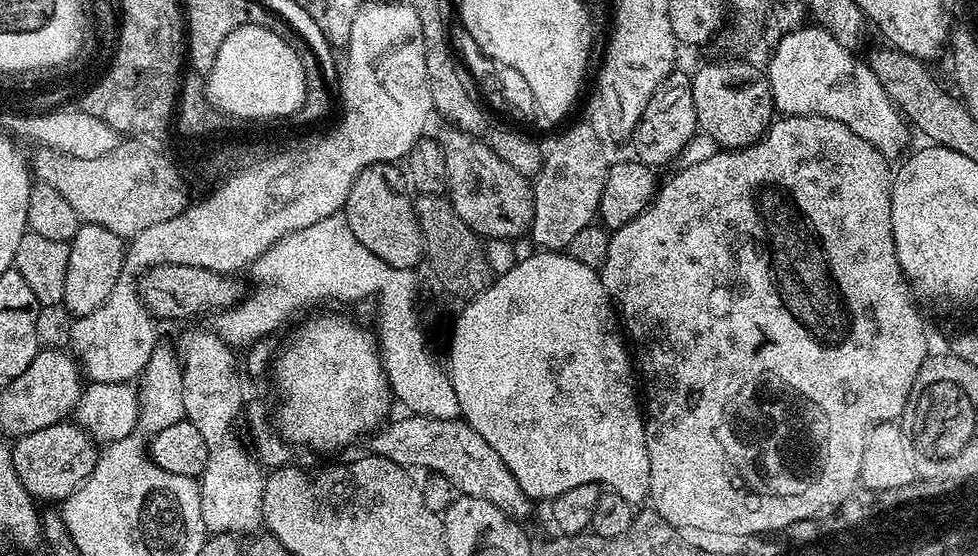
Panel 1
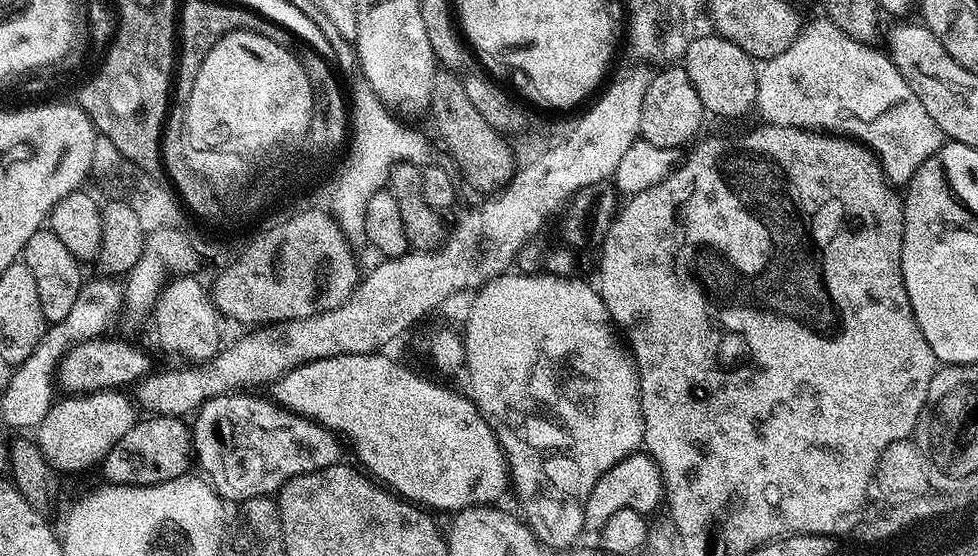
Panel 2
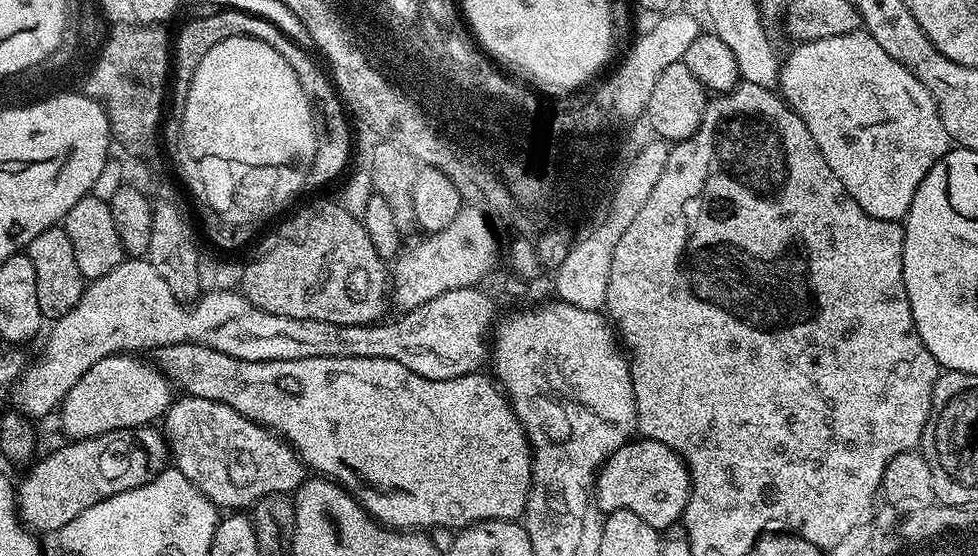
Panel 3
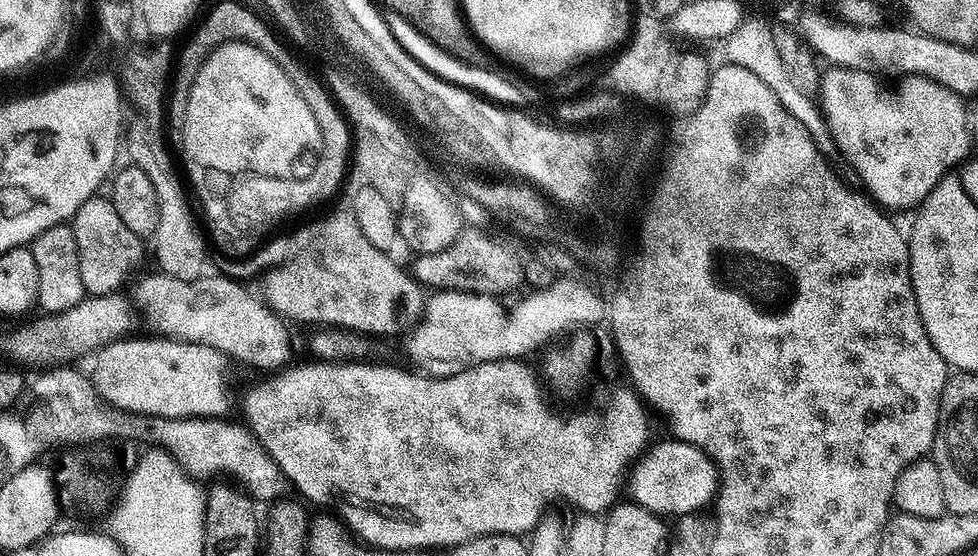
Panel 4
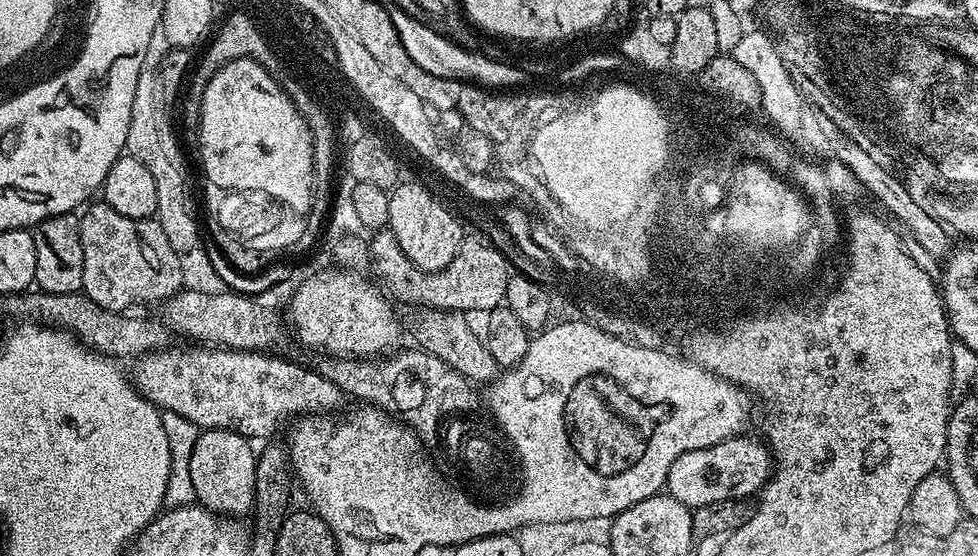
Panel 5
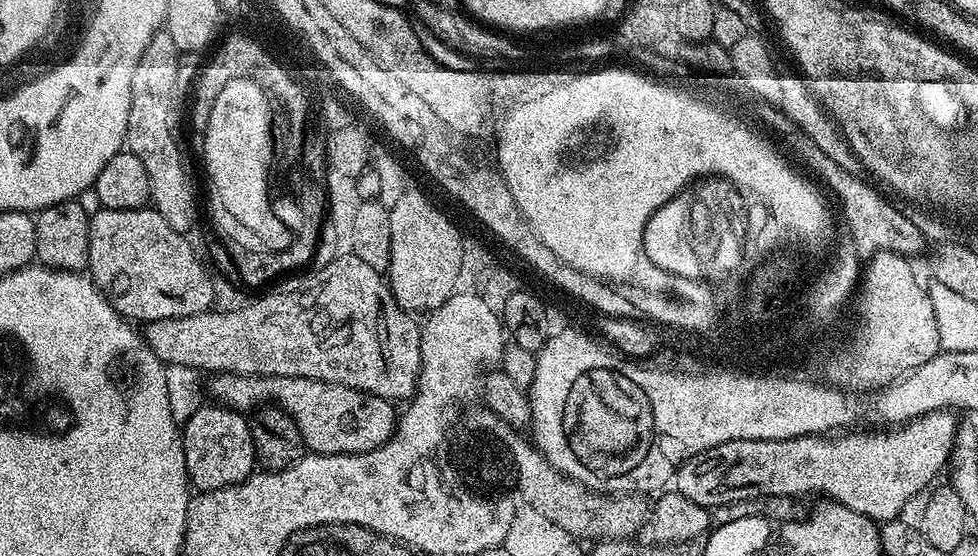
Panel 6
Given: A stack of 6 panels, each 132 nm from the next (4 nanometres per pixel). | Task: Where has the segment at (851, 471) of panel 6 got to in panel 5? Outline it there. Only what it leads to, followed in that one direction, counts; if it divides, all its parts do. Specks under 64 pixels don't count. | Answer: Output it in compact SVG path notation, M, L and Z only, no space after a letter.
M733 438L723 440L709 448L690 450L670 466L667 495L687 508L695 509L722 503L724 500L752 498L768 483L774 471L774 457L763 443Z

